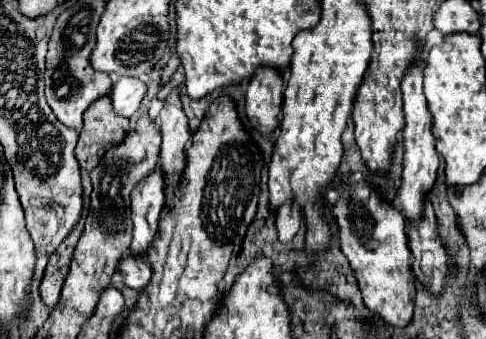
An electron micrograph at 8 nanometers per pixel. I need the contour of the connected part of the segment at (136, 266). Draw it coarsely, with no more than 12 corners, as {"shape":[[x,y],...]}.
{"shape":[[142,255],[120,259],[116,271],[124,285],[144,289],[152,271]]}

